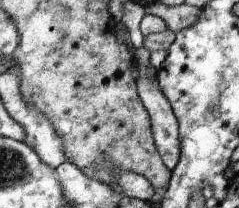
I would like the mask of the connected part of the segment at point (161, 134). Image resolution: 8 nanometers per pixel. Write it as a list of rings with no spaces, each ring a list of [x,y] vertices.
[[[143,45],[136,51],[136,70],[139,72],[139,95],[151,117],[156,148],[162,155],[163,163],[172,171],[177,167],[181,148],[179,124],[168,99],[163,95],[156,80],[151,78],[154,71],[150,64],[151,52]]]

